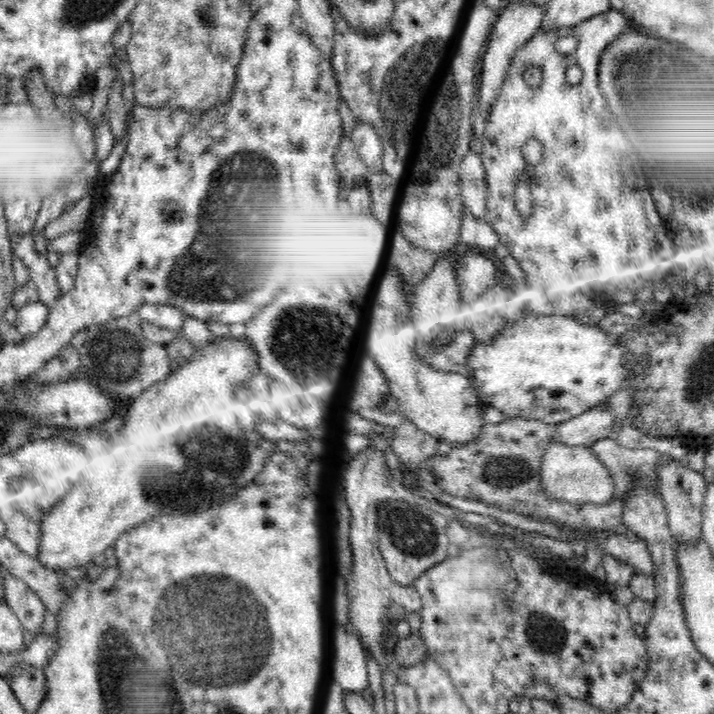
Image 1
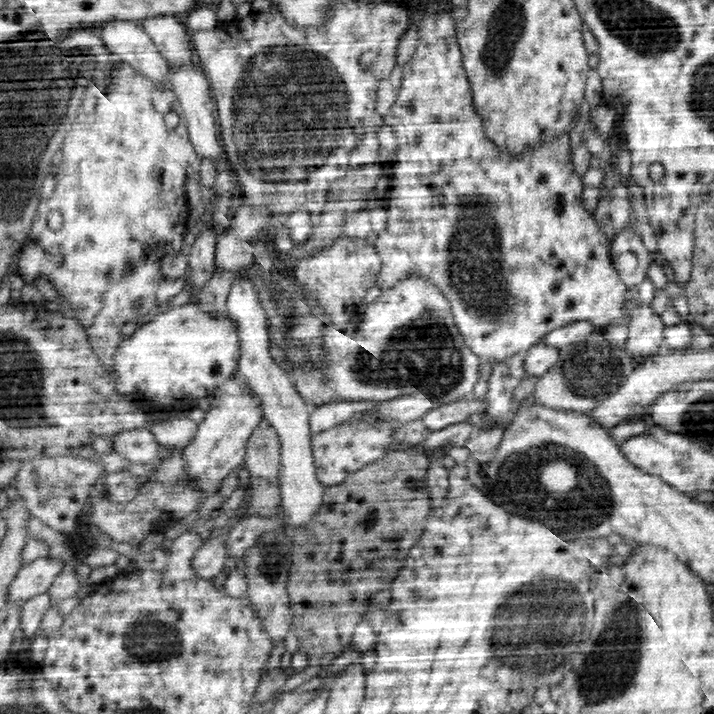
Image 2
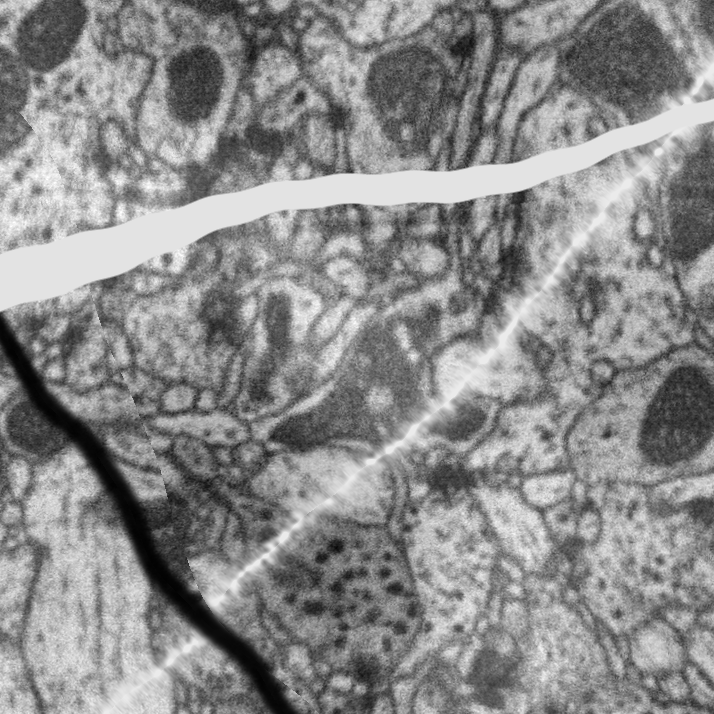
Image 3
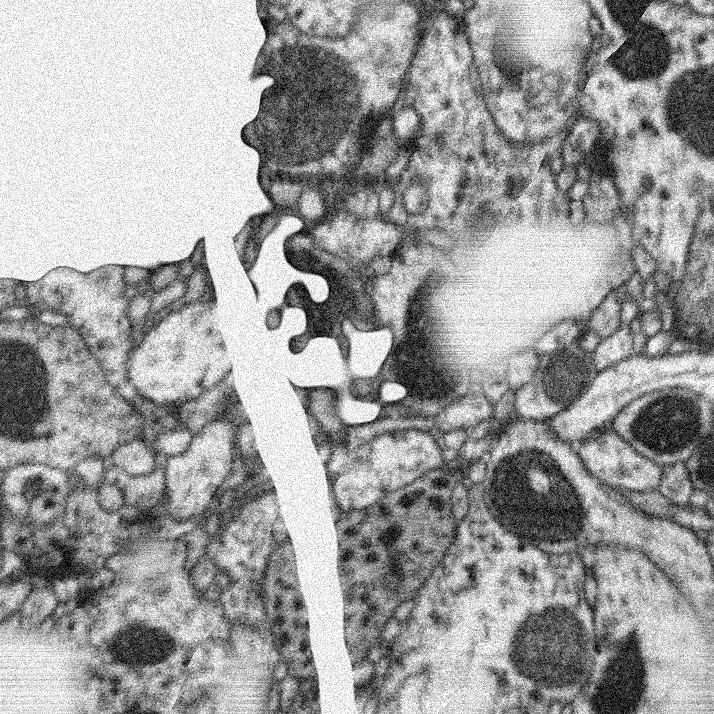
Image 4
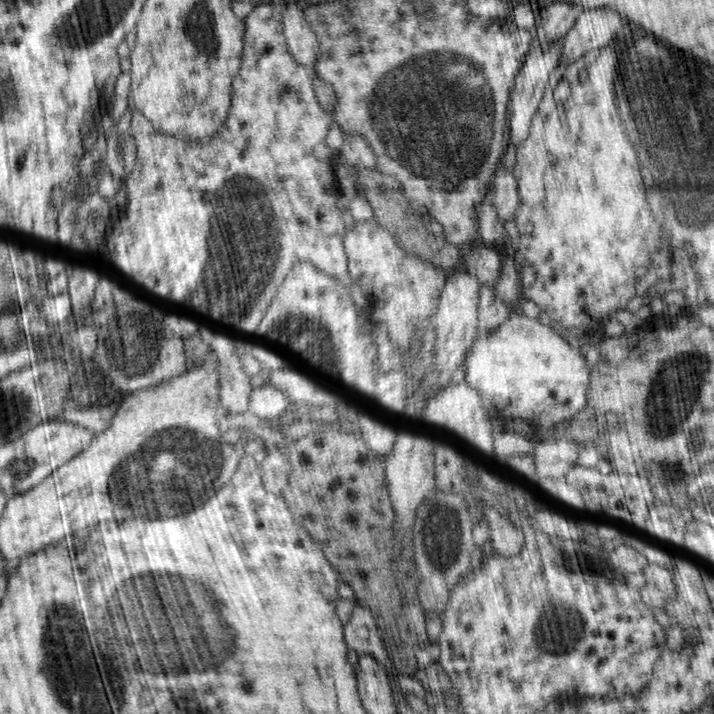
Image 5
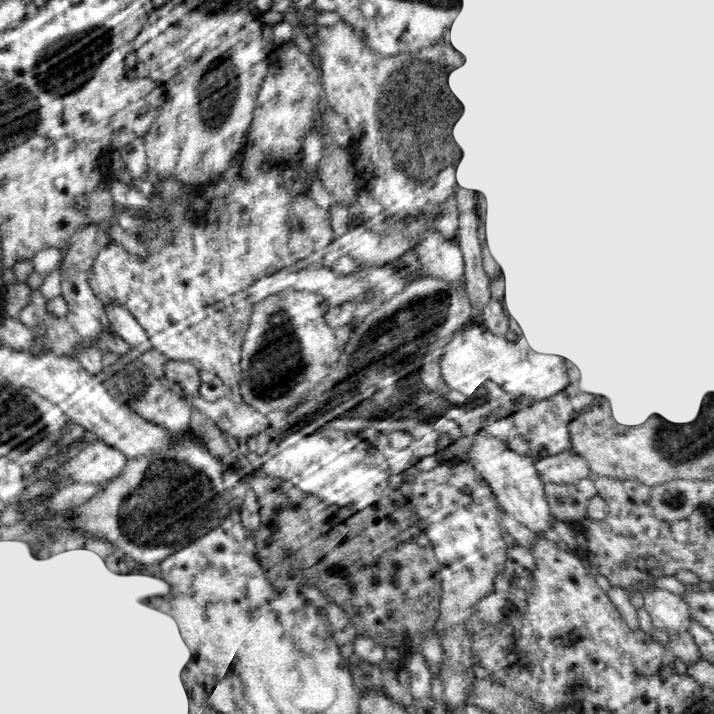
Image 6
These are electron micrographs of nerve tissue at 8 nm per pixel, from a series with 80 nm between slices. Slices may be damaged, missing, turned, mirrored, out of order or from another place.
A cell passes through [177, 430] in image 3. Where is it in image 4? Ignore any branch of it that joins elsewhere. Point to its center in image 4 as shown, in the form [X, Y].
[467, 412]

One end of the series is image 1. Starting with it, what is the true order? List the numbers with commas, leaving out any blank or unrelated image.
1, 5, 2, 4, 6, 3

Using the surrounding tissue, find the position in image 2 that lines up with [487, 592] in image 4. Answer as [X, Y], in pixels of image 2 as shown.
[473, 582]

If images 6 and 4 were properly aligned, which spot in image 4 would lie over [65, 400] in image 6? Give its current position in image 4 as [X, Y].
[618, 404]

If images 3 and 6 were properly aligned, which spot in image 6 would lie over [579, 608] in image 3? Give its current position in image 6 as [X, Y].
[596, 586]

